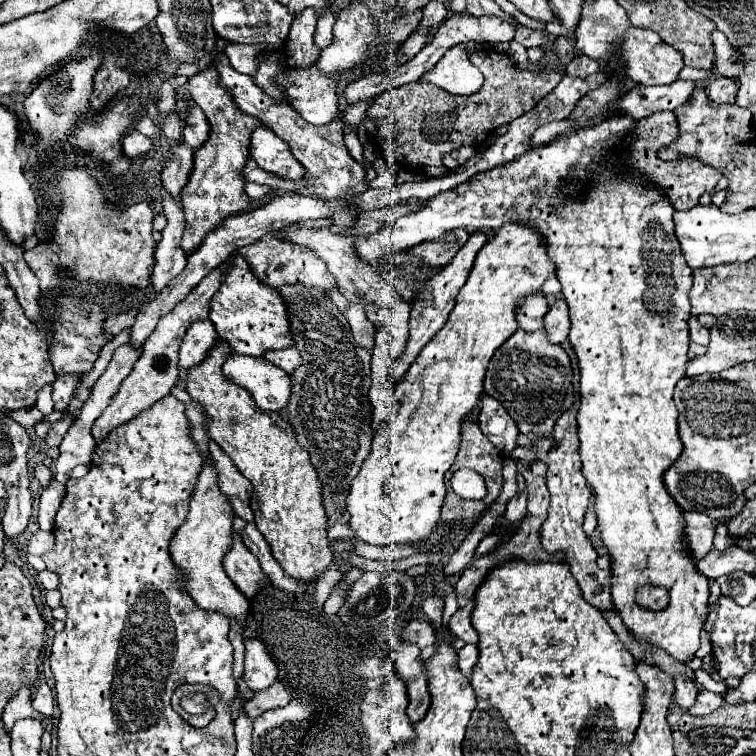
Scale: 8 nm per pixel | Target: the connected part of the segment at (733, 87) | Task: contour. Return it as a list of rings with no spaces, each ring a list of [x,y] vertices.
[[[720,77],[720,79],[712,79],[706,87],[710,99],[714,103],[734,103],[736,99],[736,91],[738,91],[738,81],[728,79],[728,77]]]

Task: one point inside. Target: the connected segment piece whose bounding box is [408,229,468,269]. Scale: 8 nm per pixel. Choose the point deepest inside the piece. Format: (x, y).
(437, 253)

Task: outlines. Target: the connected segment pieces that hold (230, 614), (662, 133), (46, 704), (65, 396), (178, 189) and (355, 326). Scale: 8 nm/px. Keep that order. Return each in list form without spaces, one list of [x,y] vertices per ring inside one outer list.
[[[212,461],[204,465],[204,469],[198,475],[196,489],[190,499],[190,511],[182,527],[178,527],[176,535],[170,541],[170,557],[174,565],[182,573],[182,587],[186,587],[186,593],[192,597],[192,601],[204,609],[204,611],[218,611],[226,615],[228,619],[234,619],[240,627],[246,625],[248,617],[248,599],[242,595],[242,591],[232,583],[232,579],[222,571],[222,557],[230,549],[230,537],[232,537],[232,507],[228,499],[220,493],[216,485]]]
[[[662,111],[658,115],[650,115],[650,117],[638,121],[634,137],[628,143],[626,165],[636,169],[646,179],[654,181],[658,187],[662,187],[666,191],[668,199],[672,201],[672,205],[676,207],[676,211],[686,211],[686,209],[698,205],[698,197],[702,193],[714,191],[716,183],[720,181],[720,175],[710,165],[700,163],[700,159],[676,159],[676,161],[658,159],[658,151],[662,147],[674,143],[674,139],[678,139],[678,123],[676,121],[678,119],[674,119],[672,111]]]
[[[42,683],[38,685],[36,693],[34,693],[34,699],[32,699],[32,707],[44,715],[52,715],[54,713],[54,695],[52,695],[52,689]]]
[[[62,375],[62,377],[56,377],[56,381],[52,383],[54,387],[54,393],[52,393],[52,399],[56,401],[55,409],[62,409],[66,411],[74,391],[76,391],[76,383],[78,383],[78,377],[80,375]]]
[[[178,143],[170,149],[170,159],[162,171],[162,185],[172,195],[174,201],[182,203],[182,189],[186,187],[190,173],[194,169],[194,149],[186,143]]]
[[[348,303],[348,309],[344,313],[346,321],[350,323],[350,329],[354,333],[354,339],[362,347],[374,347],[374,327],[366,319],[366,313],[362,311],[362,303]]]

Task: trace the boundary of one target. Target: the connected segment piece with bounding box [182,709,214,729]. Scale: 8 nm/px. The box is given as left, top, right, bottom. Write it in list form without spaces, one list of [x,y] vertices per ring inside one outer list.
[[[214,709],[204,711],[204,713],[202,713],[202,715],[198,715],[198,717],[196,717],[196,715],[186,715],[186,713],[184,713],[182,717],[184,717],[192,727],[198,727],[198,729],[200,729],[200,727],[206,727],[206,725],[214,719]]]

